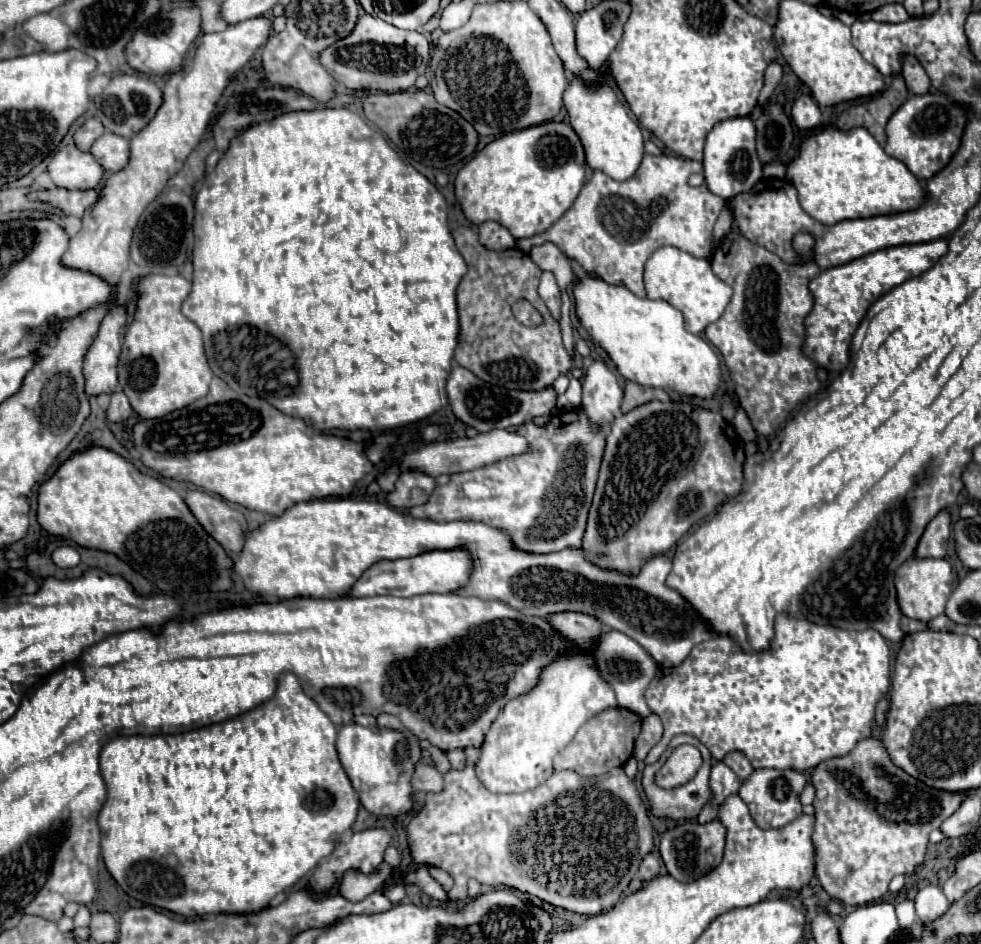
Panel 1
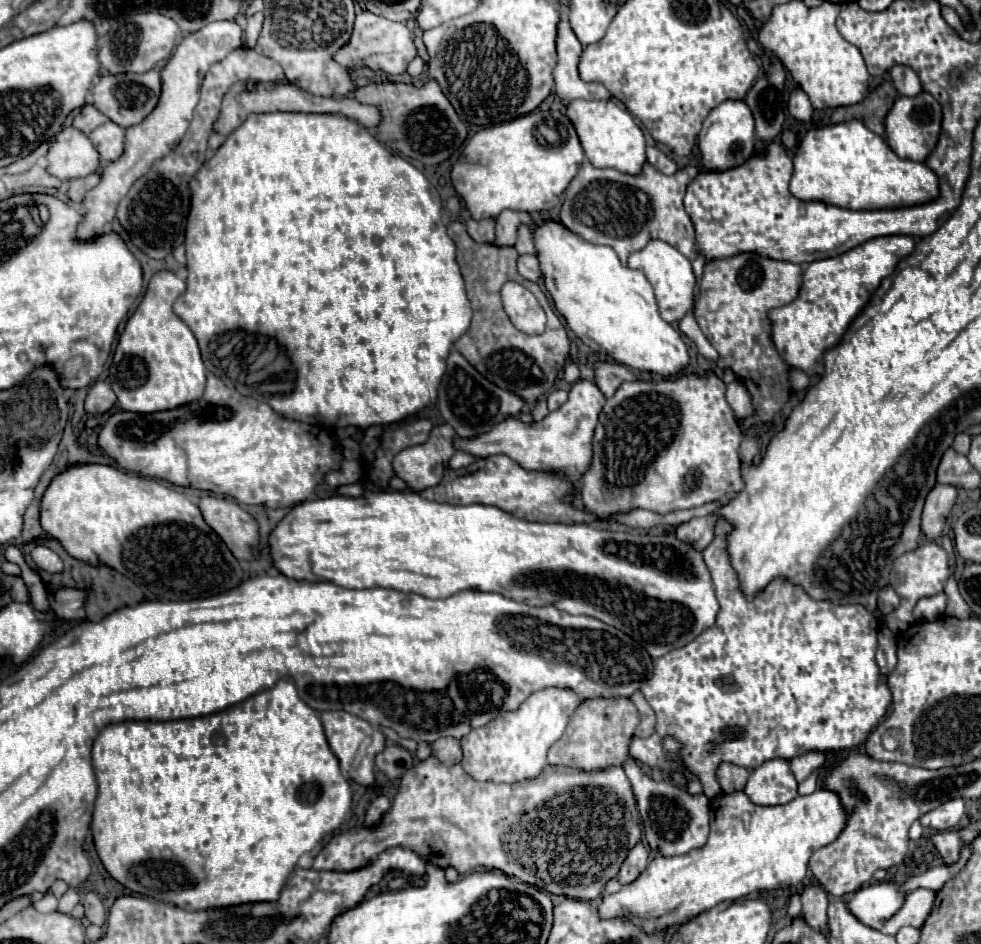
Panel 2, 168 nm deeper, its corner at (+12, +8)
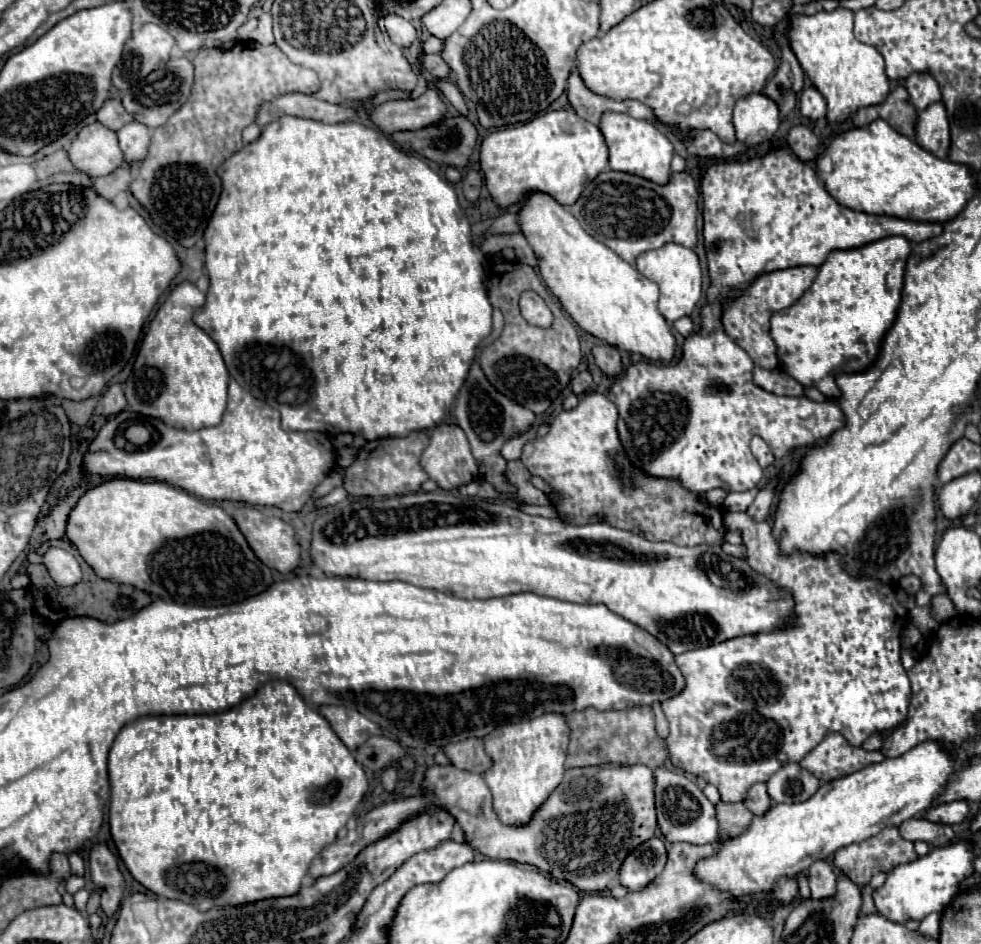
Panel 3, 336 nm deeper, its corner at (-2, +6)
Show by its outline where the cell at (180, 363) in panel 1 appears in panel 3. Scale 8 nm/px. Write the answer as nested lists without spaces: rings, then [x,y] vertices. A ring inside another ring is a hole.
[[[181,282],[169,292],[149,322],[133,364],[133,374],[123,384],[129,410],[185,430],[199,430],[221,422],[227,404],[229,374],[217,344],[191,320],[193,310],[203,302],[205,294],[191,282]]]

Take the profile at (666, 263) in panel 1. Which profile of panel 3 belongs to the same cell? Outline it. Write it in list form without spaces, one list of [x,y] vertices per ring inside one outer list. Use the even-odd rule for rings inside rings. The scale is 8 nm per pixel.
[[[665,244],[659,250],[649,250],[641,254],[637,258],[637,270],[659,286],[659,312],[665,316],[667,322],[675,322],[683,316],[689,316],[703,296],[703,274],[699,258],[691,248],[685,248],[681,244]]]

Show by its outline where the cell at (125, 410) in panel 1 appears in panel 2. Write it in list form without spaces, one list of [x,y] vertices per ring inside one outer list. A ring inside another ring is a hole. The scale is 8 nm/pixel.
[[[95,382],[85,398],[85,410],[89,414],[105,414],[115,404],[115,392],[107,382]]]

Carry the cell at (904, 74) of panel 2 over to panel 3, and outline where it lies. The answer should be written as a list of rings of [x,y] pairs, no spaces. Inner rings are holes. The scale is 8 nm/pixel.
[[[915,72],[905,80],[905,88],[909,92],[909,98],[917,112],[925,110],[929,104],[941,100],[941,90],[935,78],[927,72]]]

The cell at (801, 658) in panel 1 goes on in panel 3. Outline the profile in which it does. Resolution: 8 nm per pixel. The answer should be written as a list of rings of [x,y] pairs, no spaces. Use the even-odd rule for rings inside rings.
[[[723,512],[723,526],[727,532],[739,532],[743,538],[743,546],[745,546],[745,562],[759,572],[761,576],[765,576],[767,580],[771,580],[779,590],[785,590],[787,594],[791,594],[793,598],[793,612],[791,612],[791,624],[775,628],[771,632],[755,632],[755,634],[745,634],[745,636],[737,636],[731,640],[725,640],[721,644],[713,644],[707,648],[697,648],[697,650],[689,650],[685,654],[675,656],[675,664],[679,666],[683,678],[685,678],[685,688],[665,700],[663,712],[669,720],[669,736],[665,738],[665,746],[669,752],[669,760],[671,764],[677,768],[681,768],[687,774],[695,774],[701,776],[705,782],[717,786],[721,800],[723,802],[741,802],[747,786],[755,784],[755,782],[767,782],[767,778],[771,774],[775,774],[783,764],[787,762],[799,762],[807,752],[811,752],[819,742],[823,742],[831,732],[839,732],[845,736],[845,740],[851,746],[861,746],[869,736],[877,734],[877,732],[885,732],[891,728],[897,728],[905,716],[907,716],[907,708],[909,708],[909,700],[911,700],[911,686],[909,686],[909,678],[905,668],[901,666],[899,660],[899,650],[901,650],[901,626],[907,620],[907,610],[897,602],[895,598],[895,588],[889,584],[881,584],[875,580],[855,580],[849,578],[843,568],[841,568],[841,558],[837,554],[827,554],[825,558],[813,558],[809,554],[791,554],[791,556],[781,556],[779,548],[775,546],[775,540],[771,538],[771,524],[767,520],[755,520],[753,516],[749,516],[747,512]]]

